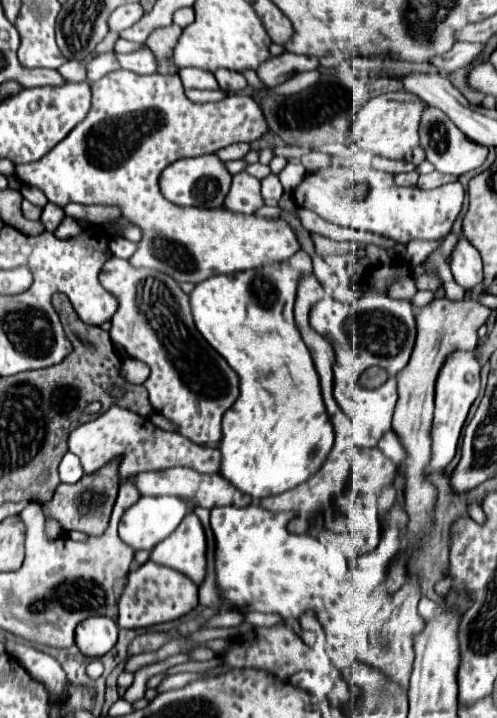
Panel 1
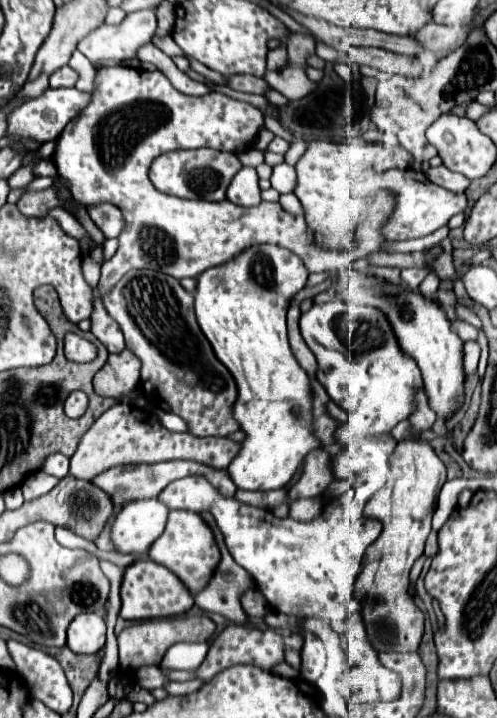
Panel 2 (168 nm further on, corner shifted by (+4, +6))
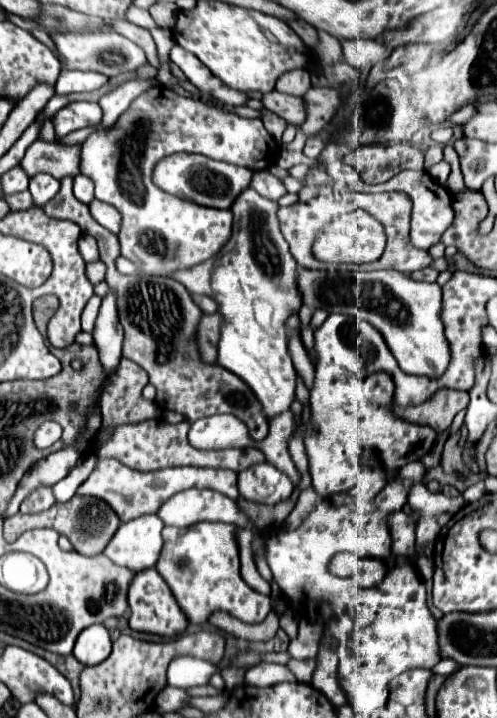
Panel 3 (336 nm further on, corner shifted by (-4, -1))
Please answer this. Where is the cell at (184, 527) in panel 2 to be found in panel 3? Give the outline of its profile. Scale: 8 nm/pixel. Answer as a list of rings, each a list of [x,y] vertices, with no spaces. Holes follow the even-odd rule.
[[[197,522],[187,528],[163,528],[165,546],[155,568],[169,584],[181,610],[193,624],[205,622],[215,610],[227,610],[247,624],[263,622],[265,616],[271,612],[269,596],[251,590],[239,574],[239,550],[235,542],[235,530],[237,526],[223,522]]]

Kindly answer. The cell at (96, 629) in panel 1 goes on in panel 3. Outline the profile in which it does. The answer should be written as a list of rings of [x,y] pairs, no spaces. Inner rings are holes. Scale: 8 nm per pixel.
[[[93,624],[77,636],[73,656],[81,664],[85,666],[101,664],[109,654],[111,654],[111,638],[109,630],[103,624]]]

